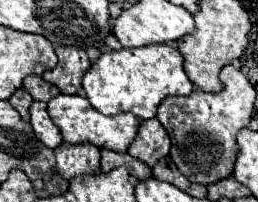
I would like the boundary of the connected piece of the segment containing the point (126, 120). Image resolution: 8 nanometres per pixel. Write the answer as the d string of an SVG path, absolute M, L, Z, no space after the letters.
M58 95L48 101L48 113L52 121L60 127L64 141L70 145L80 145L80 143L92 143L98 149L110 149L116 153L126 153L130 143L138 135L140 119L134 117L132 113L120 113L116 117L106 117L100 111L96 111L86 97L80 95Z

